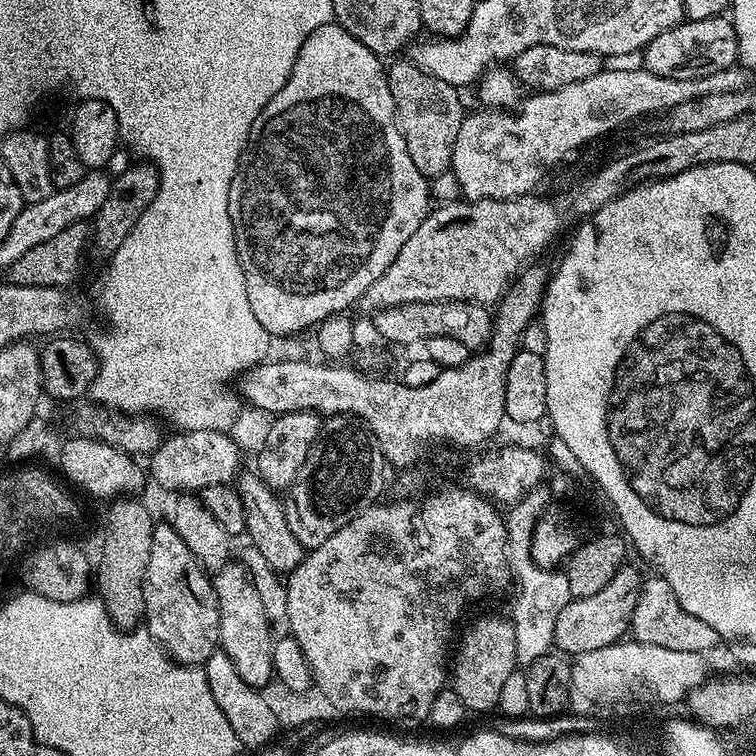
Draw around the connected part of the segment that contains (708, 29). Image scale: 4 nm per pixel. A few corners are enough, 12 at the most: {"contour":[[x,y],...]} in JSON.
{"contour":[[727,15],[685,19],[642,49],[662,78],[702,78],[733,67]]}

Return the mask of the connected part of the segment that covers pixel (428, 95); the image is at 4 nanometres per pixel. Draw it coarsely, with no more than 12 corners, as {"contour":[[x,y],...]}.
{"contour":[[408,58],[386,71],[396,124],[429,178],[452,166],[461,93]]}

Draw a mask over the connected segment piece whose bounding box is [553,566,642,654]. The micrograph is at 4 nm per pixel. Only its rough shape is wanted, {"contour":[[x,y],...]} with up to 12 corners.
{"contour":[[625,566],[590,598],[573,598],[553,636],[564,654],[623,641],[641,583]]}

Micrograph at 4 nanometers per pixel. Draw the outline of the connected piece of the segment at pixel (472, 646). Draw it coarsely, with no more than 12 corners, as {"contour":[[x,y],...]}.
{"contour":[[484,616],[461,640],[450,686],[493,711],[517,671],[511,619]]}

